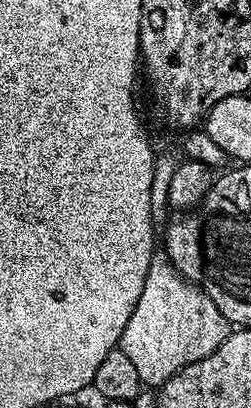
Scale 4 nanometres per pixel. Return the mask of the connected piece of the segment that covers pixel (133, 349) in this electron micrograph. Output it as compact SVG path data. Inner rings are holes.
M160 247L155 250L144 289L124 327L118 347L131 358L145 386L159 387L179 369L210 356L231 330L231 324L216 303L200 287L183 278L181 272L171 266L165 248Z

